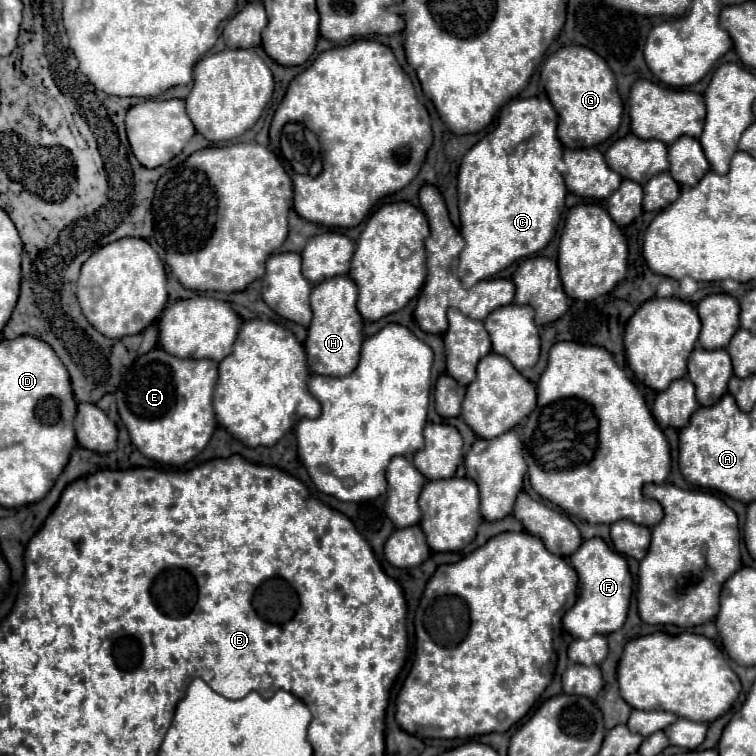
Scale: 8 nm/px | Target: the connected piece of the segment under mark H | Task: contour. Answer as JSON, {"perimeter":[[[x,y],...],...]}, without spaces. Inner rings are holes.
{"perimeter":[[[350,276],[328,278],[314,286],[310,294],[310,306],[314,312],[312,324],[308,328],[308,338],[304,342],[308,354],[308,366],[314,374],[324,376],[346,376],[354,370],[360,360],[360,346],[364,342],[362,326],[364,320],[356,310],[358,300],[358,286]]]}

